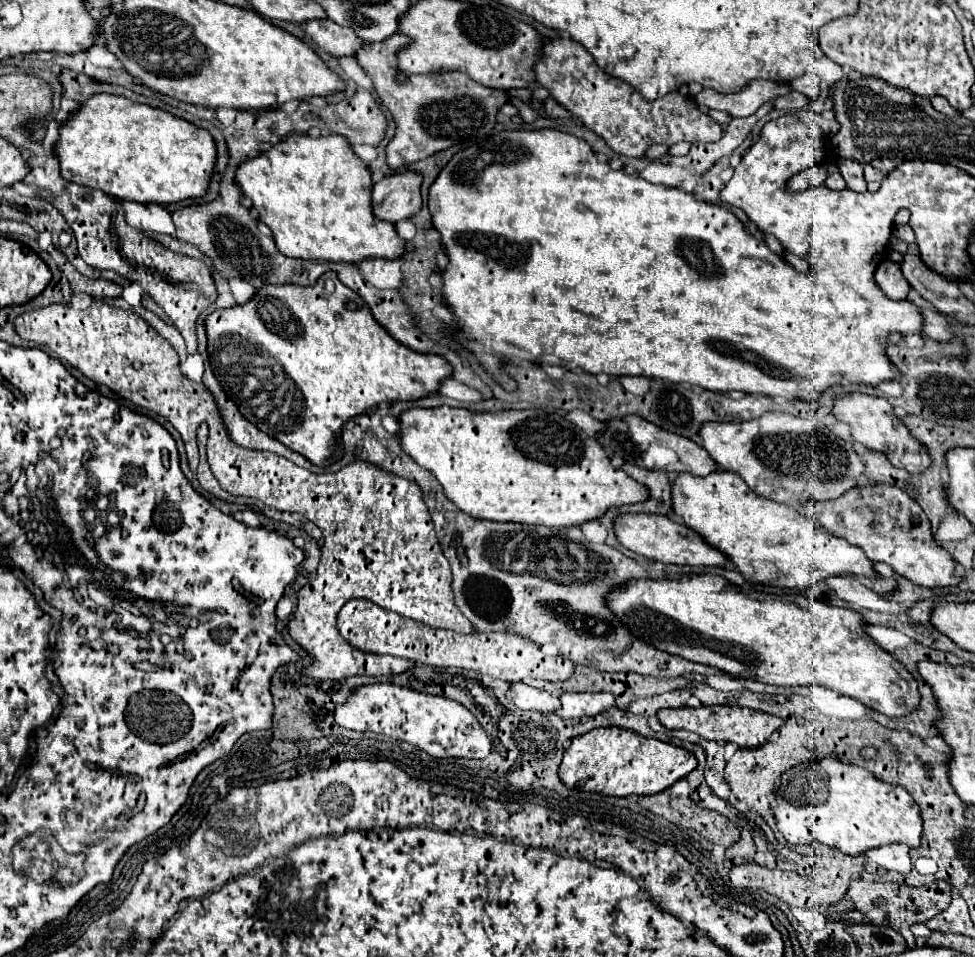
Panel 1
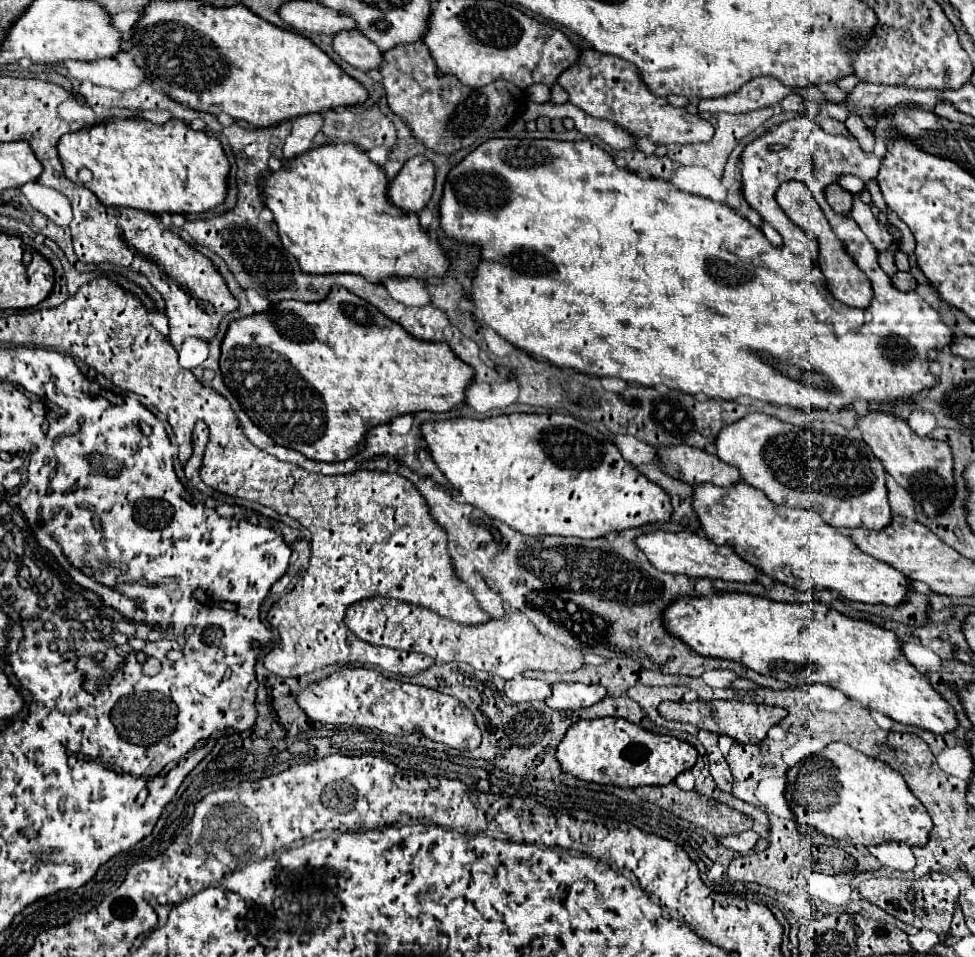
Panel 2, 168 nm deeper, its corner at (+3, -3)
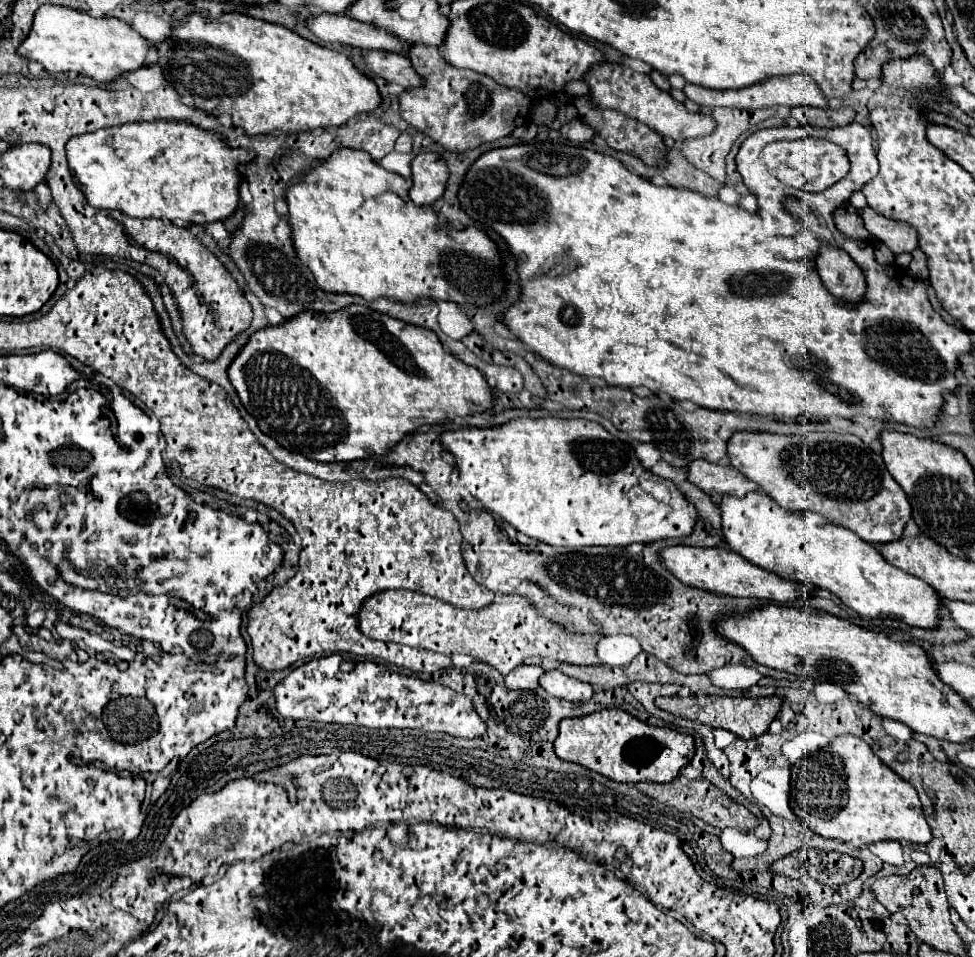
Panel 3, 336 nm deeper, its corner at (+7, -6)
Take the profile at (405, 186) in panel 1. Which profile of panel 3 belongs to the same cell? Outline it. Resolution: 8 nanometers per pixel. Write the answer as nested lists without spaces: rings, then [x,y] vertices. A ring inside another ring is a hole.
[[[418,153],[412,161],[412,187],[410,199],[424,207],[432,205],[442,197],[442,189],[446,187],[446,163],[436,153]]]

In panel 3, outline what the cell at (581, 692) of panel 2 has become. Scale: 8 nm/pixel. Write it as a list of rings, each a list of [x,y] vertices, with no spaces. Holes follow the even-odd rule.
[[[558,671],[544,673],[544,677],[540,681],[540,687],[552,697],[572,701],[572,703],[590,701],[590,697],[594,695],[594,689],[592,689],[590,683],[582,683],[578,679],[566,677],[564,673],[558,673]]]

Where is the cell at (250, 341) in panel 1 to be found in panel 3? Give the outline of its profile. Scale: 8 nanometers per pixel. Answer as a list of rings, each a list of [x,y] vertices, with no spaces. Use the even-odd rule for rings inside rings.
[[[358,303],[334,313],[304,311],[280,325],[258,329],[232,359],[228,377],[262,433],[276,439],[284,449],[324,463],[382,455],[406,433],[422,425],[482,413],[492,407],[492,389],[482,373],[444,353],[434,331],[414,327]]]

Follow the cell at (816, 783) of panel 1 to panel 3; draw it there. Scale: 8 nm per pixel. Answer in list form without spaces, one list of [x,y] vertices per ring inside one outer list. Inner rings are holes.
[[[854,735],[836,737],[828,747],[804,755],[792,767],[792,811],[818,835],[824,839],[834,839],[842,843],[852,843],[854,847],[866,847],[878,841],[898,841],[924,845],[932,839],[930,827],[922,815],[922,805],[916,789],[898,777],[890,767],[886,767],[872,749]]]

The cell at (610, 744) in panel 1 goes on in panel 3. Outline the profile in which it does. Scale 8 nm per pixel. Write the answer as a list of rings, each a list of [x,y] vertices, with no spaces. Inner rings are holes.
[[[618,709],[564,719],[560,723],[560,735],[554,741],[554,749],[562,761],[578,763],[618,783],[670,783],[694,757],[694,741],[690,735],[682,735],[668,727],[646,725]]]

